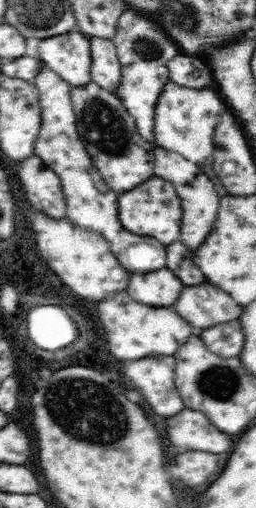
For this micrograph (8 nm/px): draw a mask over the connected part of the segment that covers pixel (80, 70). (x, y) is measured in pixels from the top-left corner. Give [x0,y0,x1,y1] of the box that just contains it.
[39,30,93,87]

